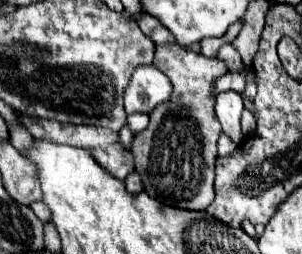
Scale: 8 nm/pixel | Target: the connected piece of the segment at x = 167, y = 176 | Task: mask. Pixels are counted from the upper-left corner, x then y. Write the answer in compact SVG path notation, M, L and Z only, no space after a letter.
M174 43L156 45L154 67L168 75L176 88L176 97L158 105L150 113L150 125L134 135L132 155L136 161L136 173L142 177L144 191L164 205L204 211L214 201L216 143L222 133L220 121L214 113L214 81L228 69L212 57L204 57L202 53L194 53Z

